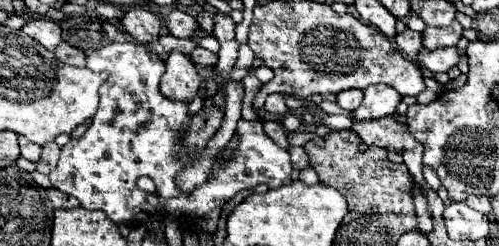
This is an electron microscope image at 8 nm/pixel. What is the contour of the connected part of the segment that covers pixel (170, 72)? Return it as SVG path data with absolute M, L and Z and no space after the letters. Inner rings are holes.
M171 52L165 64L167 72L161 80L161 92L167 98L191 102L201 88L201 78L197 74L195 64L189 60L189 56L181 52Z

